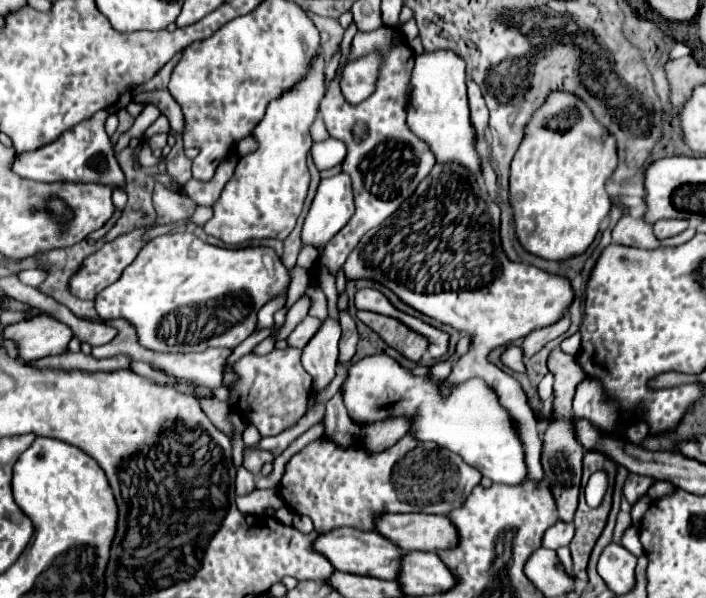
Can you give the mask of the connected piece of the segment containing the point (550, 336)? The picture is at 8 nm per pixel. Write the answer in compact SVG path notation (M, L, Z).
M564 314L564 316L562 316L558 322L554 322L552 326L544 326L544 328L534 330L532 334L528 334L528 336L524 338L524 346L522 346L522 348L524 348L524 356L530 358L530 356L536 354L538 350L542 350L546 342L562 336L568 328L570 328L570 316Z

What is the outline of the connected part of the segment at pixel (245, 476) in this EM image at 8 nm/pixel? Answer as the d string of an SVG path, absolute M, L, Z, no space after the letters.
M238 468L238 476L236 476L236 494L244 496L250 494L254 490L254 476L246 470L246 468Z

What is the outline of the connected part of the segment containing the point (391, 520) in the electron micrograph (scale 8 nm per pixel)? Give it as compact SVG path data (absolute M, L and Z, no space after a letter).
M380 514L374 518L374 530L404 552L452 548L458 538L448 516L434 514Z

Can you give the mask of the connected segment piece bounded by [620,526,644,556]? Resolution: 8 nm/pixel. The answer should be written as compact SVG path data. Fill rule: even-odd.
M630 526L630 528L622 534L620 544L622 544L626 550L630 550L634 556L642 556L642 554L644 554L642 544L640 544L640 540L638 540L638 530L636 530L634 526Z

